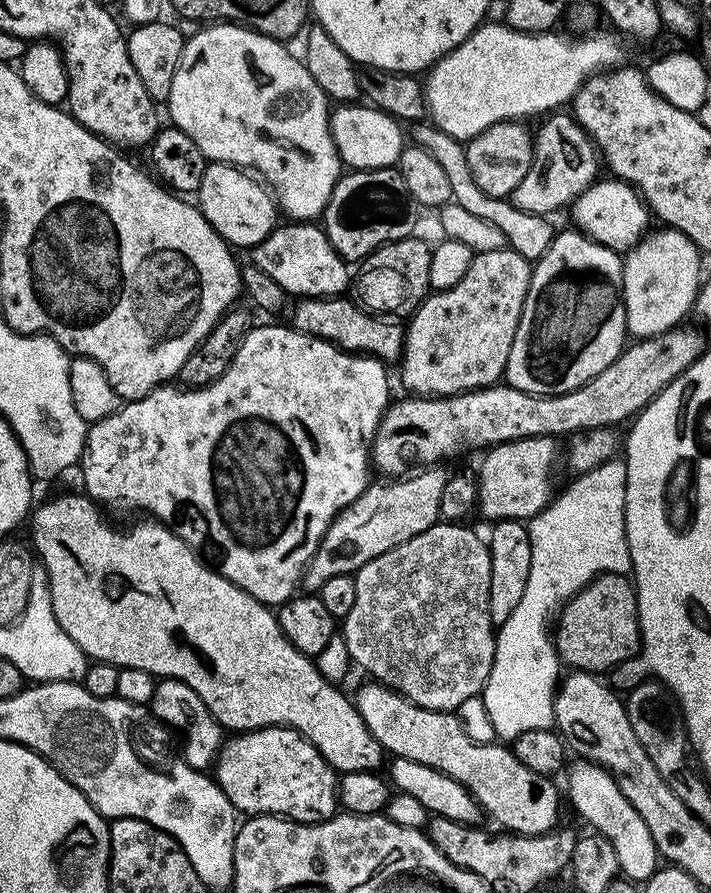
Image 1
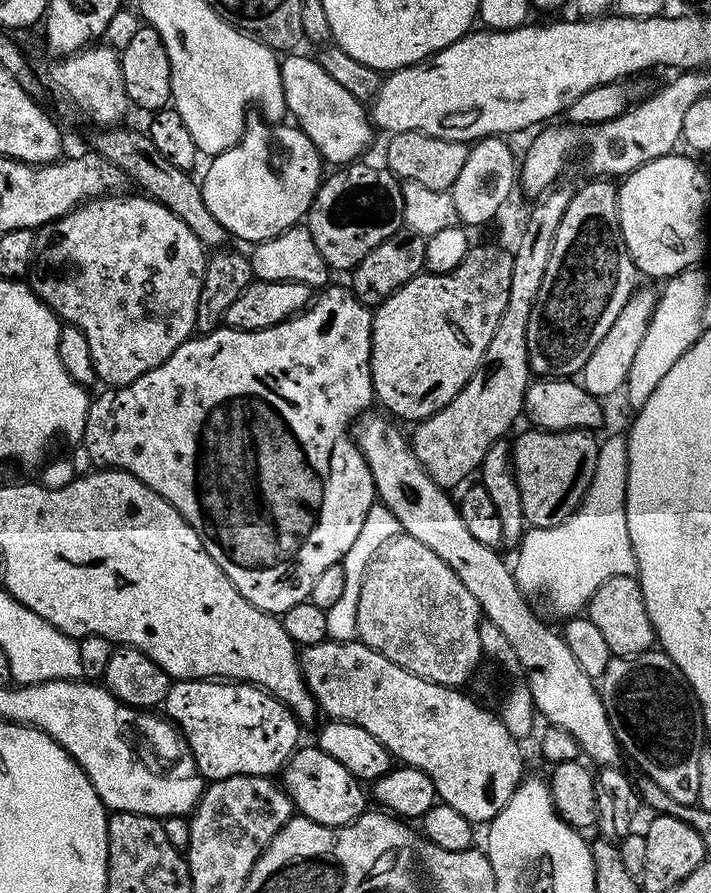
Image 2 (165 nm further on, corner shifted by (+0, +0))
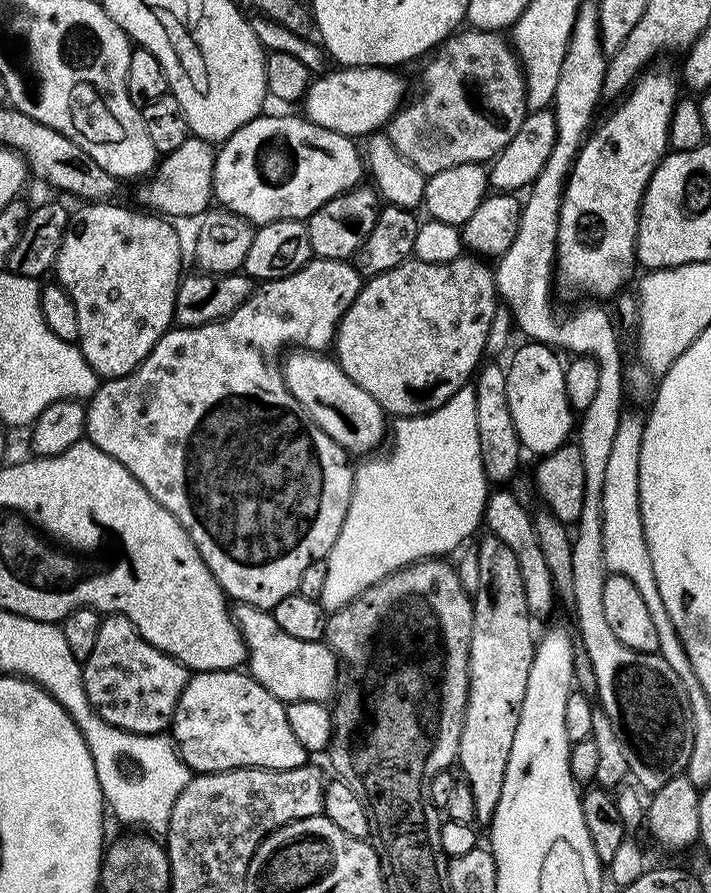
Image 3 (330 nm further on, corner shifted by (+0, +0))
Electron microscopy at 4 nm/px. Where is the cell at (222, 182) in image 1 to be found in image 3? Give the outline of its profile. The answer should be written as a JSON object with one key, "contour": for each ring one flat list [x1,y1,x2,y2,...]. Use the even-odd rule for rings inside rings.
{"contour":[[261,114,254,117,250,122,246,122,246,126,242,126,236,131,232,137,223,141,219,145,216,153,216,161,214,162,214,186,212,187,212,195,215,203,221,208,228,208,234,214,238,214,242,218,246,218,254,225,269,224,270,222,278,222,279,220,303,220,307,221,308,217,313,216,326,202,330,202,330,198,334,198,338,194,348,192,350,189,357,187,361,183,360,175,365,175,366,168,362,163,362,152,356,149,357,141,351,136,343,136,334,130,326,130,322,126,318,126,314,122,310,122,303,115,297,116,267,116]]}

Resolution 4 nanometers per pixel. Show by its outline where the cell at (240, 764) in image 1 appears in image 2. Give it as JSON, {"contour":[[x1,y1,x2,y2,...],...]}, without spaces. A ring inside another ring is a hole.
{"contour":[[318,746,312,748,297,747,287,764,282,769,282,787,292,800,293,809,307,820,325,824,331,828,340,828,344,824,352,824,359,816,364,815,366,805,366,788,356,779,342,762,330,758]]}

